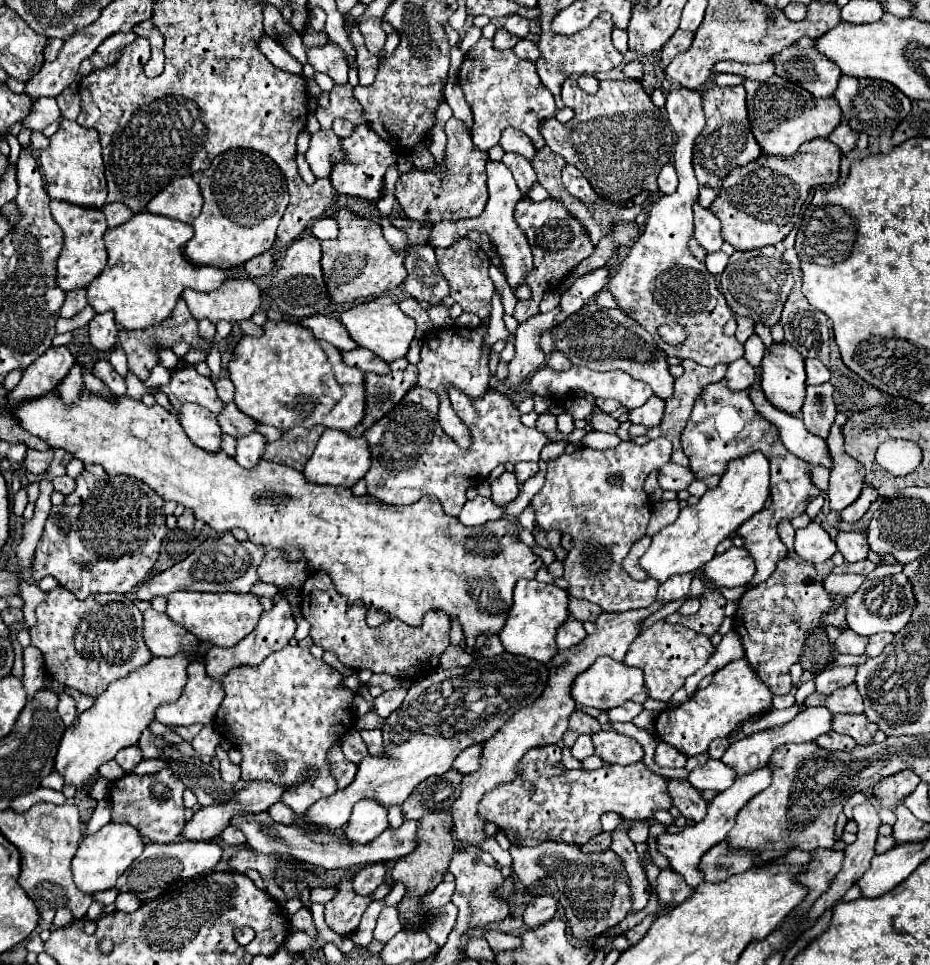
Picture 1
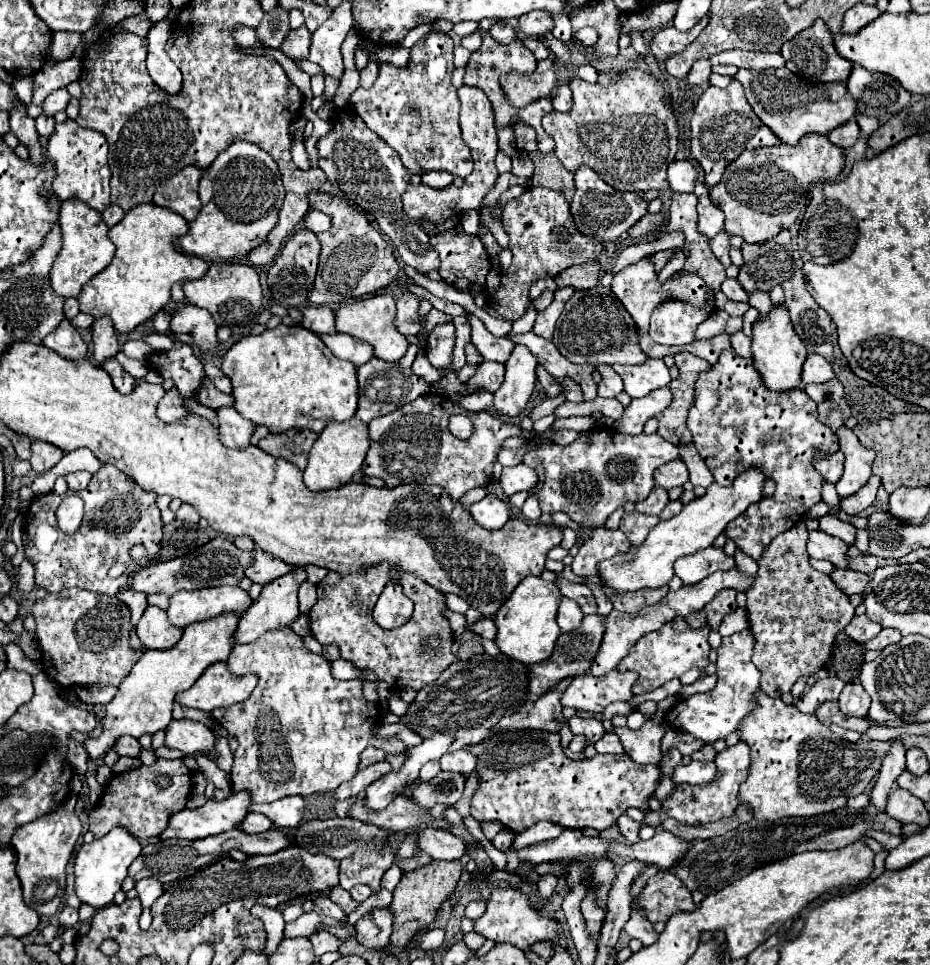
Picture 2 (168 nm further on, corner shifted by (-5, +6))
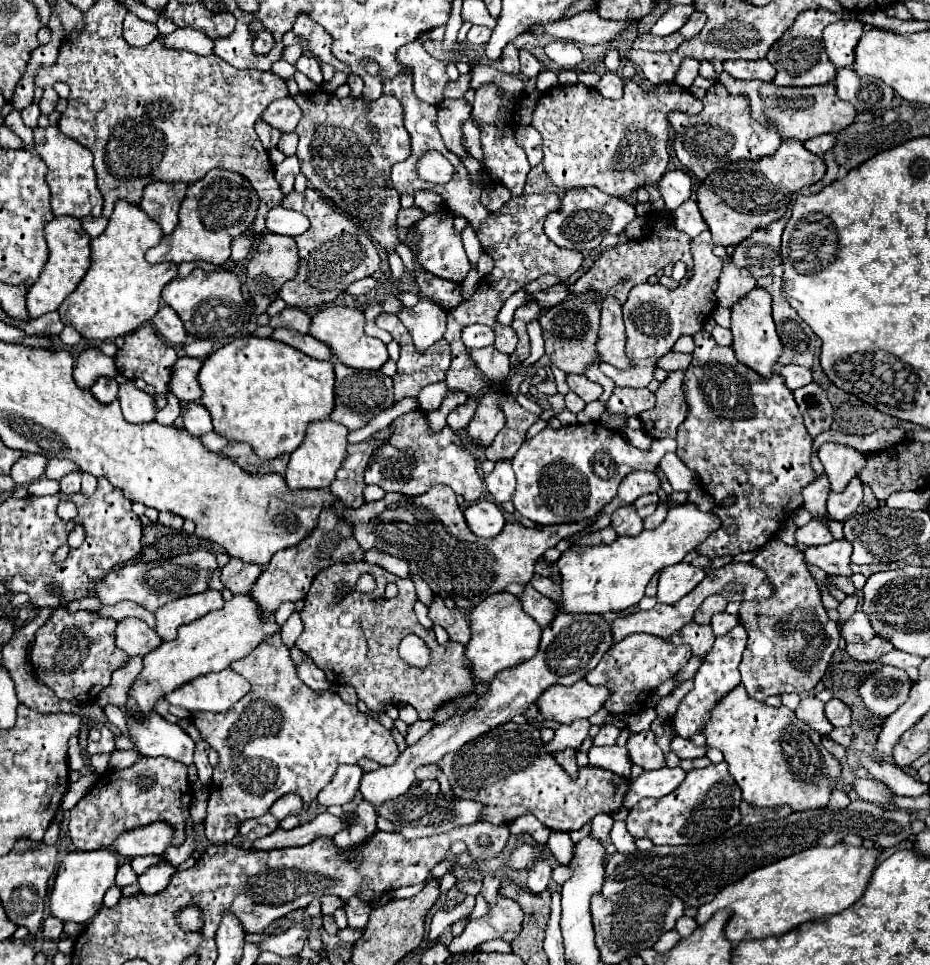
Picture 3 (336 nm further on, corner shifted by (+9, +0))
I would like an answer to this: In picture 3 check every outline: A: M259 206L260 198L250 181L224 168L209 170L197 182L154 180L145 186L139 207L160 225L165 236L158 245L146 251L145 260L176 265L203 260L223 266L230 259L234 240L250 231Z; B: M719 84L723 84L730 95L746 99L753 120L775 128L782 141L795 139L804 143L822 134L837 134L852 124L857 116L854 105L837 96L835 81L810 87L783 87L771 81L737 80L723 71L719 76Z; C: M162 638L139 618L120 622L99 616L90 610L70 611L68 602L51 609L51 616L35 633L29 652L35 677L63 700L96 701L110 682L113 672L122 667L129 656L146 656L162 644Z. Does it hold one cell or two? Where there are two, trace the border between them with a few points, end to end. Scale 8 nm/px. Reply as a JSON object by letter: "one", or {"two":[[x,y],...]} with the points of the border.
{"A":{"two":[[188,183],[185,196],[179,205],[178,221],[175,228],[165,235]]},"B":"one","C":{"two":[[118,622],[114,631],[114,640],[128,657]]}}

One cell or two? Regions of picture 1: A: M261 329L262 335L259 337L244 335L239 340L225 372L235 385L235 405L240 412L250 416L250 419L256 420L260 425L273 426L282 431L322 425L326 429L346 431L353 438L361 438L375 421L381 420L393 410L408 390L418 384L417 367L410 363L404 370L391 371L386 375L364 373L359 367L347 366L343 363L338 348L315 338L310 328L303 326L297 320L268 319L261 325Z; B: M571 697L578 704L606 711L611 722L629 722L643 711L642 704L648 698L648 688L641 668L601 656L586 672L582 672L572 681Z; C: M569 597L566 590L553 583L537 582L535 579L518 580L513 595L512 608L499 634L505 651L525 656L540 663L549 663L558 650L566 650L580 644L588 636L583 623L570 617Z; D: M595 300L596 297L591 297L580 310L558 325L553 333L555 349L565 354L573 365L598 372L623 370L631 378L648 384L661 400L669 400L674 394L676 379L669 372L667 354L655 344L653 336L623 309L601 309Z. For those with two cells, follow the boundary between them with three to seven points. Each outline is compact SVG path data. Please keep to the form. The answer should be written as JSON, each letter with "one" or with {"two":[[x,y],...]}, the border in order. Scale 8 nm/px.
{"A":{"two":[[365,373],[363,379],[366,403],[363,416],[360,422],[347,432]]},"B":{"two":[[641,705],[629,699],[618,706],[610,707],[606,711]]},"C":{"two":[[570,618],[556,630],[555,642],[558,649]]},"D":"one"}

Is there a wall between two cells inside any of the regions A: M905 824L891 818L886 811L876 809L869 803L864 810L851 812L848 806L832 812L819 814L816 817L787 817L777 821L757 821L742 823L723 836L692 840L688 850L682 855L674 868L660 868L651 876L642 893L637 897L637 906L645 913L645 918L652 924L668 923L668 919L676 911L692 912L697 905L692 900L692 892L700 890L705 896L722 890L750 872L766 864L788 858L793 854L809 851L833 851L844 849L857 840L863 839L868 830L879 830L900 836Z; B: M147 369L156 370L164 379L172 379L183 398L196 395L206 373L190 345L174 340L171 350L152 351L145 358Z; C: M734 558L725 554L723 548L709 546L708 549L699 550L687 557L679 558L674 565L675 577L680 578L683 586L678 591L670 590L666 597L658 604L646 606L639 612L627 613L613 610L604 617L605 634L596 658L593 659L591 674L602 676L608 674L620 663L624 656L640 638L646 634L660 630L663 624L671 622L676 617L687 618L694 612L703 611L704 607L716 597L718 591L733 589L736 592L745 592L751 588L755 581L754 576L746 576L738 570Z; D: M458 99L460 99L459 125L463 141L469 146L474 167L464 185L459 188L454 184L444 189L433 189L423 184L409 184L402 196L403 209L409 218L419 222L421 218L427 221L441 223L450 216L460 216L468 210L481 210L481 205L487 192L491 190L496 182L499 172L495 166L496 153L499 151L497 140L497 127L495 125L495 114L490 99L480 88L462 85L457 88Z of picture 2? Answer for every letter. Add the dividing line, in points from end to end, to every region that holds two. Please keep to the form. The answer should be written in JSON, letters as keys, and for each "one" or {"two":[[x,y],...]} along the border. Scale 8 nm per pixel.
{"A":{"two":[[671,870],[682,882],[691,893]]},"B":"one","C":{"two":[[734,567],[717,570],[694,584],[683,585]]},"D":"one"}

